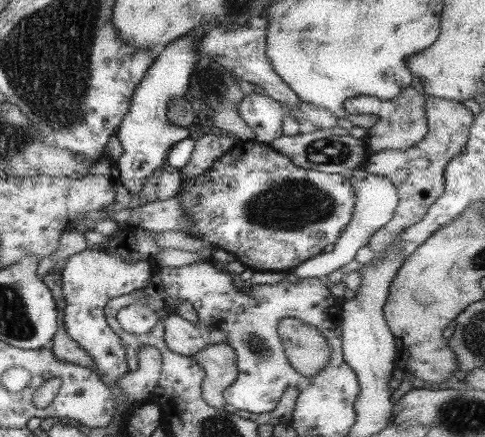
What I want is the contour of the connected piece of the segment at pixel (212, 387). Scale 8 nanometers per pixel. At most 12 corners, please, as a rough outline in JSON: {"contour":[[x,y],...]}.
{"contour":[[209,344],[192,359],[205,404],[247,418],[223,400],[238,373],[234,351]]}

